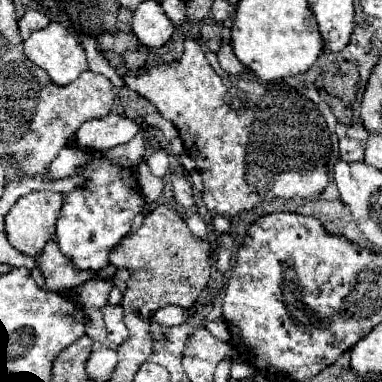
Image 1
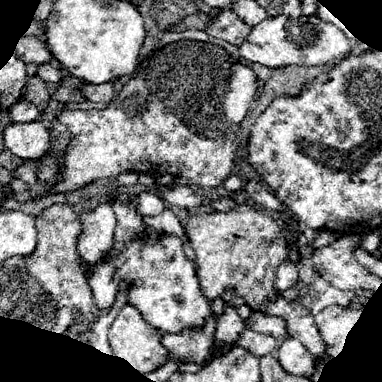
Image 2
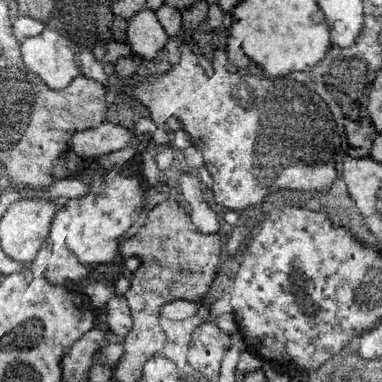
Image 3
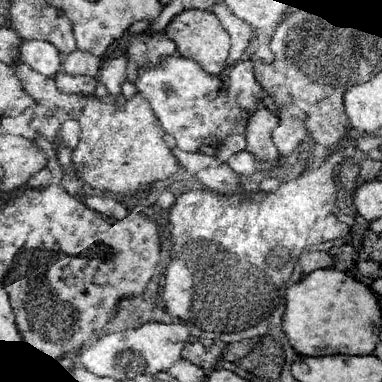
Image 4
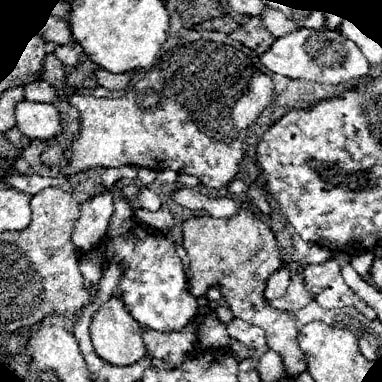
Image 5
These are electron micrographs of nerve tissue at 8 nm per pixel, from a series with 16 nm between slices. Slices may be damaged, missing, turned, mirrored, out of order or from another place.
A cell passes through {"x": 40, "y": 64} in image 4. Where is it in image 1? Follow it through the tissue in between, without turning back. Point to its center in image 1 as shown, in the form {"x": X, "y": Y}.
{"x": 101, "y": 366}

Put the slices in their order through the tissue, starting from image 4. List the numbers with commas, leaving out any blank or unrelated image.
4, 2, 1, 5, 3

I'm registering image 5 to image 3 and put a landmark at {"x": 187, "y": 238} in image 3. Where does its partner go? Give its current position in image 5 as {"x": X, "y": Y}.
{"x": 227, "y": 232}

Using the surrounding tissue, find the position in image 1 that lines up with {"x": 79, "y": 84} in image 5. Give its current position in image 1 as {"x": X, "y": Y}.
{"x": 206, "y": 37}

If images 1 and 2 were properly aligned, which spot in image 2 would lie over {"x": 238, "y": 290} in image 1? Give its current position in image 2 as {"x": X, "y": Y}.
{"x": 300, "y": 201}

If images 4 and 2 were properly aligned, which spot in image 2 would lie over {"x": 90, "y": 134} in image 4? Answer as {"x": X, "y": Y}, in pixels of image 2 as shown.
{"x": 264, "y": 272}

